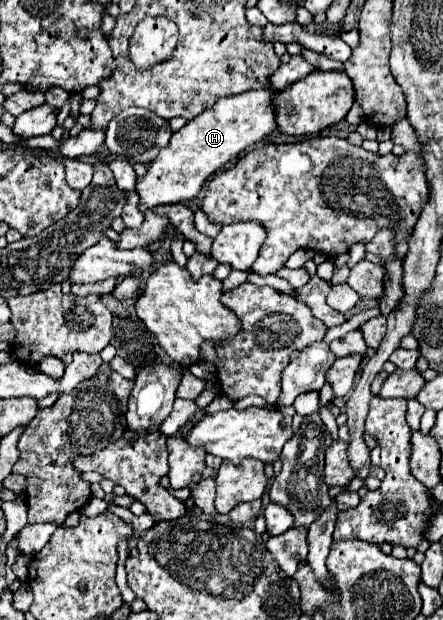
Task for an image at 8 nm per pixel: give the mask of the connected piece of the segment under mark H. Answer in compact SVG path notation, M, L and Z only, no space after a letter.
M273 89L223 97L213 107L205 109L195 119L187 121L179 131L175 131L169 139L169 145L159 151L159 155L149 161L147 173L137 177L135 191L139 195L139 209L147 211L157 205L181 203L193 199L205 179L213 175L217 169L237 159L237 155L265 139L275 131L275 115L273 115Z

